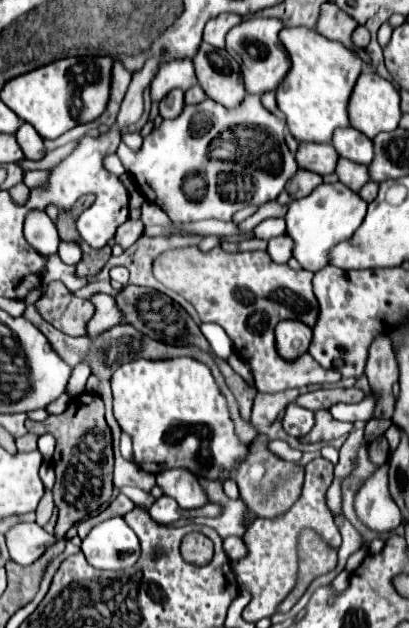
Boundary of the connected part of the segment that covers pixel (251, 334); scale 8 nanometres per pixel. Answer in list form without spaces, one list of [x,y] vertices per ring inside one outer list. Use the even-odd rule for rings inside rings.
[[[195,246],[161,254],[153,264],[153,274],[167,288],[181,294],[193,304],[201,322],[215,322],[233,340],[235,352],[251,366],[255,388],[265,394],[275,394],[289,388],[309,384],[335,384],[341,380],[336,370],[321,368],[306,352],[295,362],[285,362],[275,350],[275,326],[281,320],[299,320],[307,326],[317,322],[317,298],[313,294],[313,272],[293,270],[287,264],[275,264],[267,252],[223,252],[215,246],[203,254]]]

